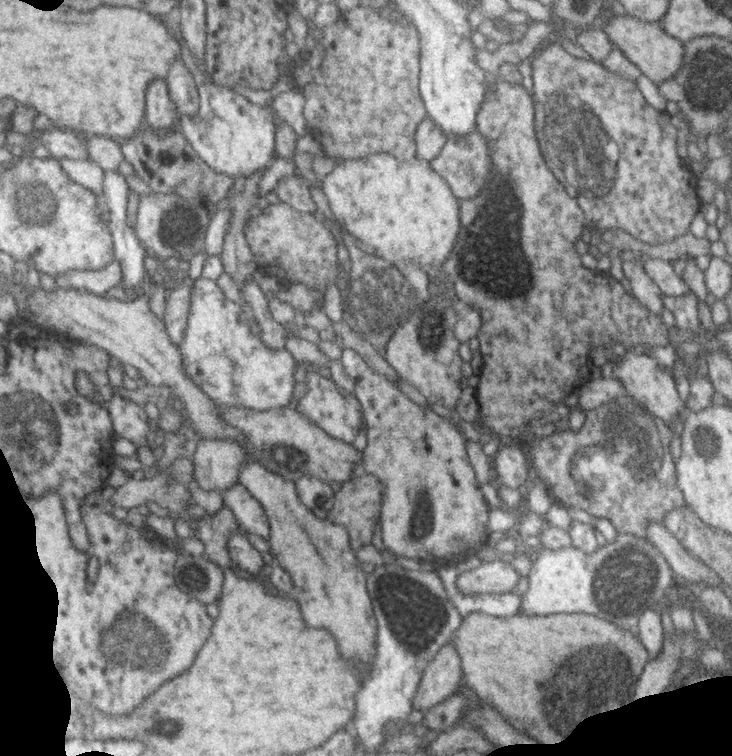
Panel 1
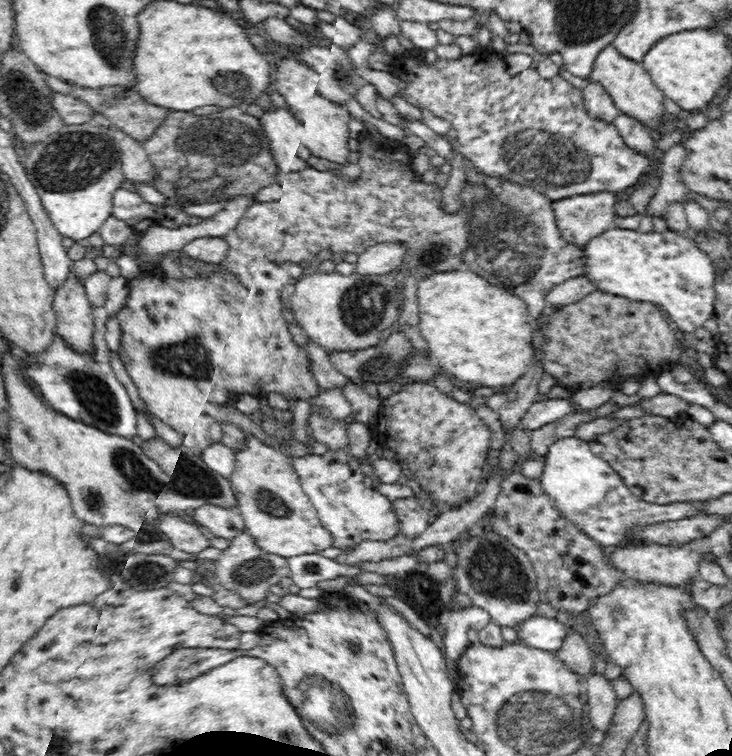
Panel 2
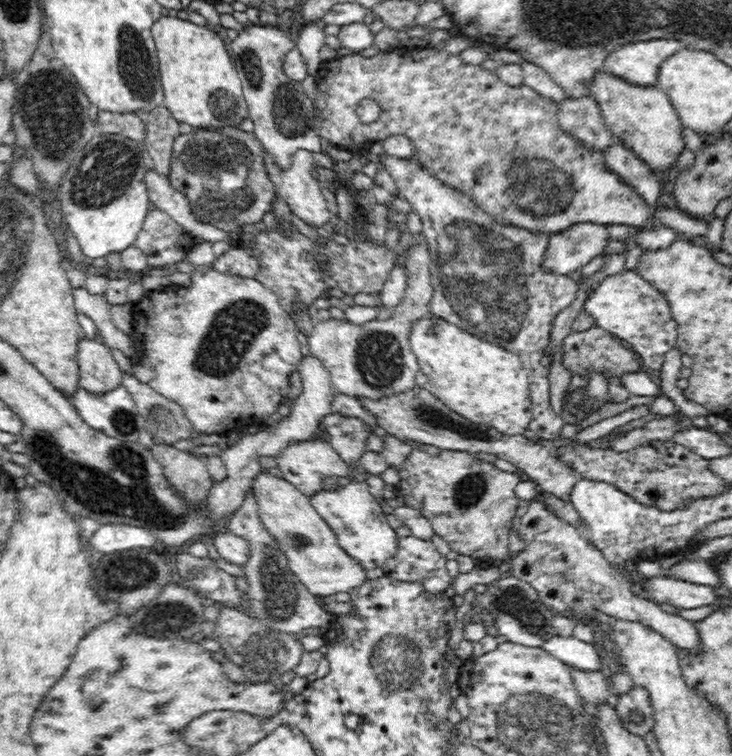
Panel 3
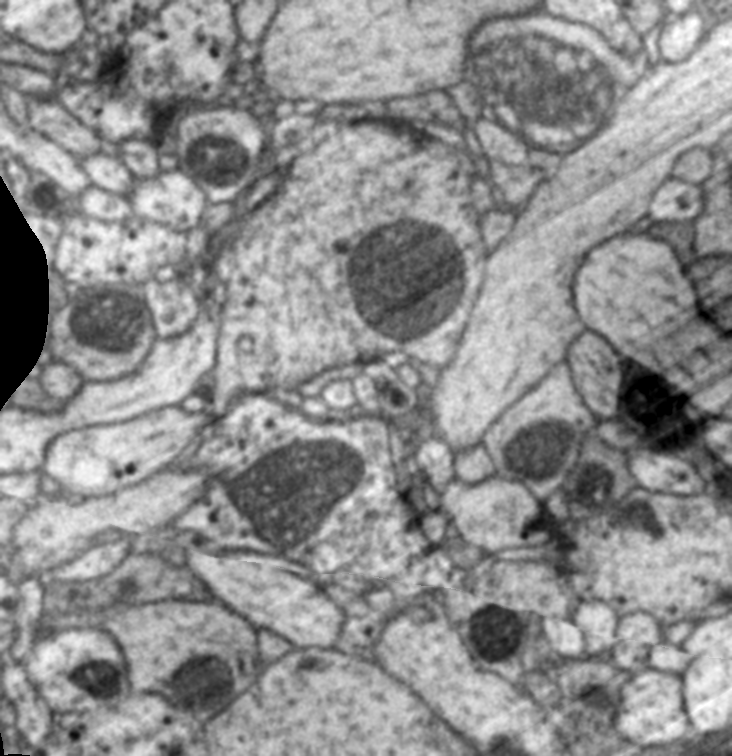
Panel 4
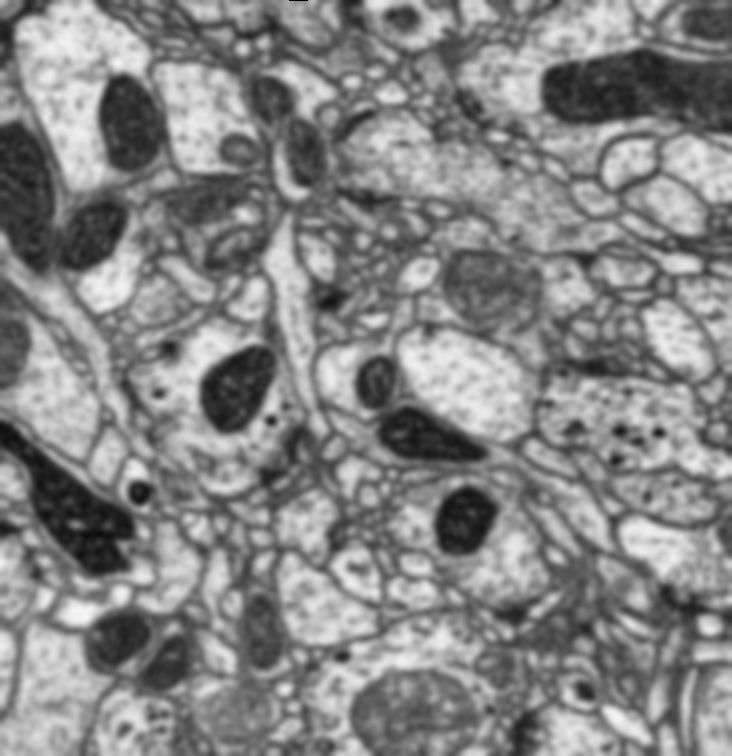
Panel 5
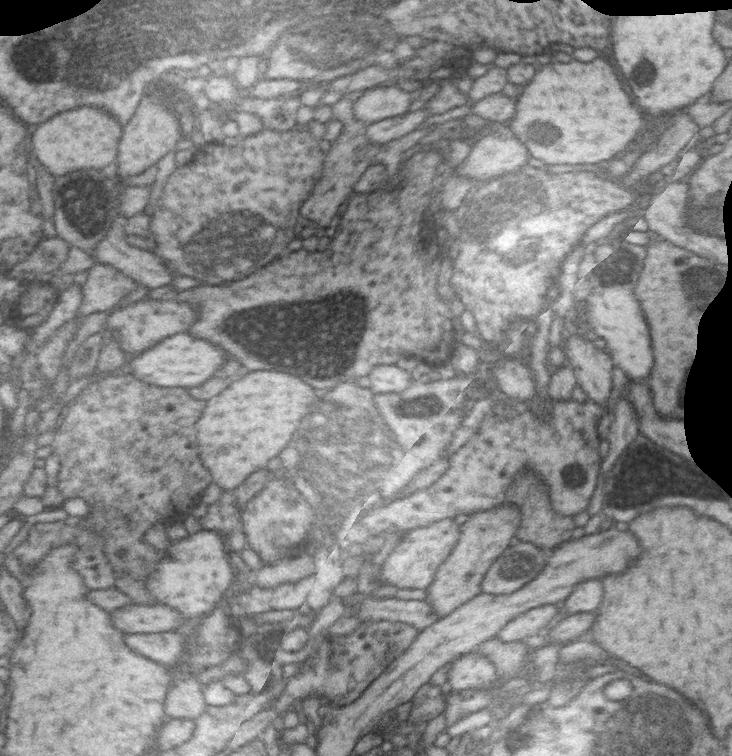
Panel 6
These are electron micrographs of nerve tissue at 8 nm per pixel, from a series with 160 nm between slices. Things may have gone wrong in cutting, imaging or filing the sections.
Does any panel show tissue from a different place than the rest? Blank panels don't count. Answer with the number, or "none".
4

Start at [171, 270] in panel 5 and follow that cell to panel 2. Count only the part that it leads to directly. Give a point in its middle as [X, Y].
[136, 168]

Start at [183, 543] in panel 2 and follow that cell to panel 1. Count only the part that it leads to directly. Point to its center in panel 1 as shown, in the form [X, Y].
[243, 554]

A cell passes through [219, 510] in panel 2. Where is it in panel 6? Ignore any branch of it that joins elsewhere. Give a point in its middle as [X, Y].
[529, 623]

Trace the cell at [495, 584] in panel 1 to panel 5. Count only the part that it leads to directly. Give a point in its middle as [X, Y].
[105, 463]

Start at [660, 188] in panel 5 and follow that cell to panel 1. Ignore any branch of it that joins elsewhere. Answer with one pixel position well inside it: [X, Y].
[659, 56]

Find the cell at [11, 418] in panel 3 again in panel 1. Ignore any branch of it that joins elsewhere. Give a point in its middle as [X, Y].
[441, 674]

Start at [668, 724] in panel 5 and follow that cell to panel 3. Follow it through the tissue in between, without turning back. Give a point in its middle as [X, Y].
[635, 707]

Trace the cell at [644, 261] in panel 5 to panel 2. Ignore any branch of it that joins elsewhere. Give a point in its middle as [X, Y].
[580, 219]

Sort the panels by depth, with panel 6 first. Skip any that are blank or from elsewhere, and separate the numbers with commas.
6, 1, 2, 3, 5

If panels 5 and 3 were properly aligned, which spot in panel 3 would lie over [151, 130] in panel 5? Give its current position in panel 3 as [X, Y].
[158, 84]

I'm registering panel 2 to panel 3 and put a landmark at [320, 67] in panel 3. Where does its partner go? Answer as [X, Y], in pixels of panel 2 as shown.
[389, 47]

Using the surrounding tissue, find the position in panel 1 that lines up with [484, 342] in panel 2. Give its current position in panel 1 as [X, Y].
[386, 205]

